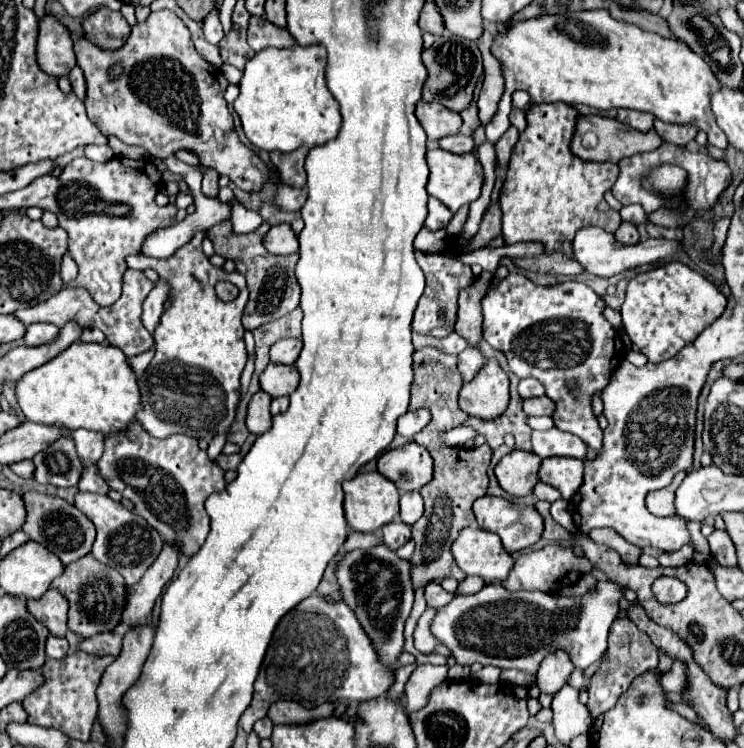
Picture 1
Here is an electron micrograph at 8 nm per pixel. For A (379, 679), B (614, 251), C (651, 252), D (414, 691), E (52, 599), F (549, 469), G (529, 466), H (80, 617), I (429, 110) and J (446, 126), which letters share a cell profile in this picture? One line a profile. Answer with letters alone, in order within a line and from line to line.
A
B C
D
E
F
G
H
I J

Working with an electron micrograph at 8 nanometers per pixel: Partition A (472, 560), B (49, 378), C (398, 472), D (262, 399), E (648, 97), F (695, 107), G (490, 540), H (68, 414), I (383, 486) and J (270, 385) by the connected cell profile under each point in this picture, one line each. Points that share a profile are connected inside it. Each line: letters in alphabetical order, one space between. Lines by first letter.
A G
B H
C
D
E F
I
J

